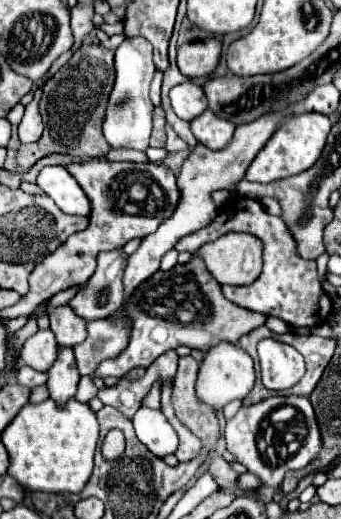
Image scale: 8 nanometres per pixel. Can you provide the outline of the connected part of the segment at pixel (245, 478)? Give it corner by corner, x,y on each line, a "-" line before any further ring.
246,472
237,479
237,486
243,489
256,489
261,484
261,480
254,474

